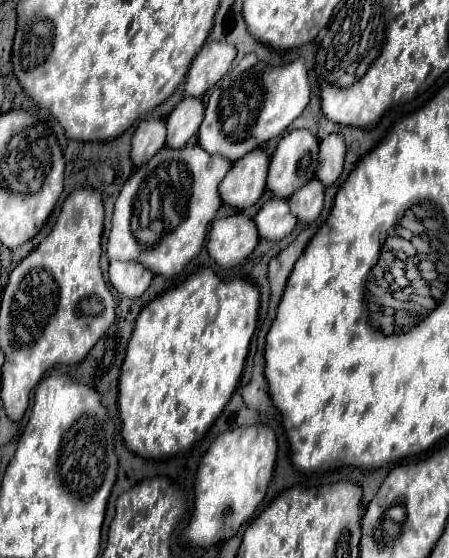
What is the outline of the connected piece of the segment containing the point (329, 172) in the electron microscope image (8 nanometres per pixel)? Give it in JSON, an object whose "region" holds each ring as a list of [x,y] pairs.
{"region":[[[333,133],[333,135],[327,135],[323,141],[321,141],[321,149],[319,149],[319,165],[315,169],[315,177],[319,181],[323,181],[325,187],[331,187],[341,171],[343,171],[343,161],[345,161],[345,141],[341,135]]]}

